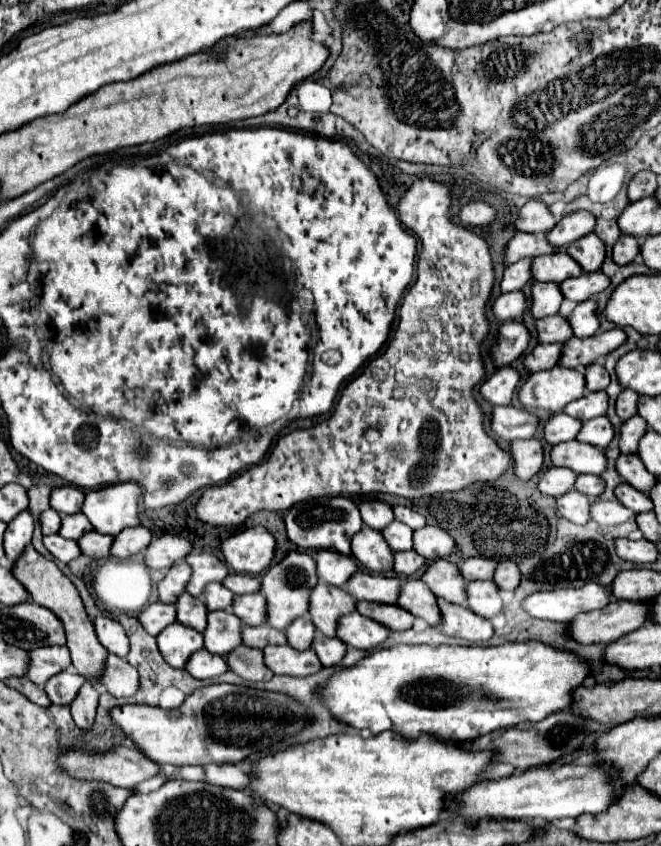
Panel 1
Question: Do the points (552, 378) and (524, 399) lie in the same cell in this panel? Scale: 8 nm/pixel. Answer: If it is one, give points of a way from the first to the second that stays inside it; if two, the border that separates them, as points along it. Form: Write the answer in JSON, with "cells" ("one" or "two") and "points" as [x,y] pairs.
{"cells":"one","points":[[529,384]]}

